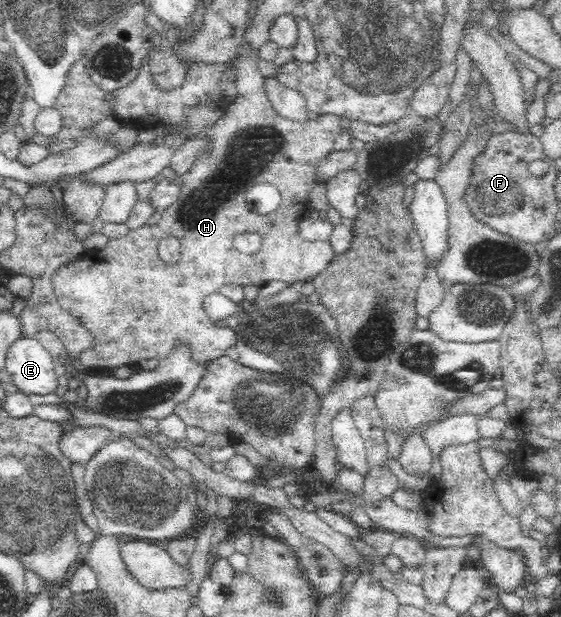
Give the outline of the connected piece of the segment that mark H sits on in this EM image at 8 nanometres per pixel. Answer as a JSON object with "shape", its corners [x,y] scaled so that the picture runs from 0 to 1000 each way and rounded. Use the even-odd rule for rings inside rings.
{"shape":[[[435,78],[424,84],[424,156],[365,217],[365,235],[373,240],[349,248],[337,276],[321,288],[316,326],[287,344],[291,353],[280,363],[258,361],[217,384],[196,386],[185,402],[153,410],[94,444],[96,475],[105,493],[164,541],[166,558],[141,577],[153,596],[193,600],[266,580],[287,583],[301,577],[316,554],[324,553],[339,554],[348,582],[358,588],[398,579],[401,569],[419,559],[422,546],[410,530],[383,528],[383,522],[371,515],[362,496],[369,478],[387,475],[401,460],[465,465],[483,454],[513,460],[554,454],[595,421],[585,391],[544,387],[533,363],[537,352],[553,340],[549,316],[563,297],[563,266],[595,245],[610,193],[576,186],[569,194],[519,196],[497,188],[469,147],[472,126],[460,110],[462,84],[439,84]],[[463,295],[487,298],[499,311],[503,327],[487,345],[453,347],[442,337],[440,308]],[[437,376],[465,384],[458,408],[431,410],[415,397],[419,382]],[[296,382],[310,382],[321,392],[321,413],[310,426],[291,423],[282,410],[282,392]]]}

